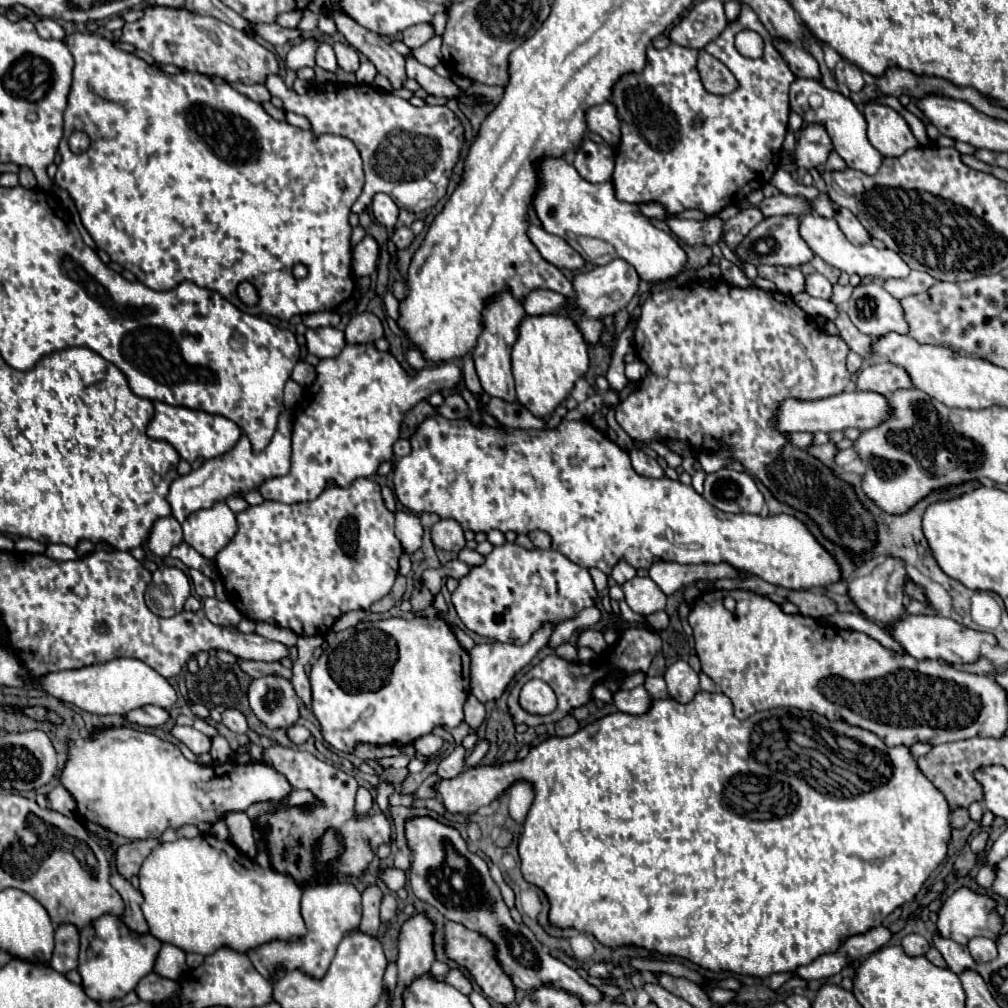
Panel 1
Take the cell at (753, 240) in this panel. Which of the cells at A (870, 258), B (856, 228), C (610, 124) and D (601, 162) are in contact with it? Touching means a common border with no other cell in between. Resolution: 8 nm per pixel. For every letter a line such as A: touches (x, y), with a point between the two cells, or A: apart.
A: touches (803, 239)
B: apart
C: apart
D: apart

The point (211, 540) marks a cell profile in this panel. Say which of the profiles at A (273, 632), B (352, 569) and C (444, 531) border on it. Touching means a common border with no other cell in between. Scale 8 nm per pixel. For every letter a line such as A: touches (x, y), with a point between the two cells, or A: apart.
A: apart
B: touches (228, 542)
C: apart

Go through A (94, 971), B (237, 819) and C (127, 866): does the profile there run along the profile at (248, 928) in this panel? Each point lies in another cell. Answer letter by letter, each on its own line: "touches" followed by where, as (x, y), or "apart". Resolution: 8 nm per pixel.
A: touches (156, 938)
B: touches (240, 850)
C: touches (147, 856)

